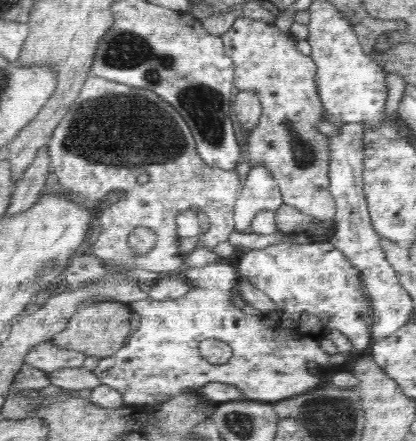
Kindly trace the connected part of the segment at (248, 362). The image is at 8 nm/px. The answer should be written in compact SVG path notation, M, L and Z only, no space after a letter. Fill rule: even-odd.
M287 236L286 242L245 251L236 266L230 266L228 262L212 262L202 268L188 268L182 276L192 285L184 296L163 301L146 297L128 304L130 310L140 316L138 330L130 334L126 344L114 356L101 358L98 366L92 370L100 379L100 384L114 388L123 396L126 405L155 405L158 394L176 395L182 390L198 388L208 382L234 384L240 392L244 392L246 400L275 403L307 393L319 383L318 376L306 368L306 362L312 360L324 366L330 365L331 355L320 348L320 338L324 338L324 334L340 330L352 341L354 352L366 352L366 348L370 348L372 310L360 271L331 242L297 244L290 242L290 236ZM239 277L246 277L246 280L267 294L277 304L277 309L258 317L245 314L242 309L235 307L230 298L237 294Z

